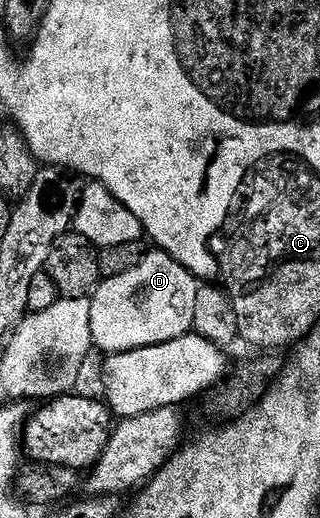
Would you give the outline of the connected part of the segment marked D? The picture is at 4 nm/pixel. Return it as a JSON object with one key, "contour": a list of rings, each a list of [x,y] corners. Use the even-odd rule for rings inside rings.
{"contour":[[[157,248],[151,249],[145,256],[144,260],[140,260],[140,264],[136,264],[136,268],[132,268],[129,272],[120,272],[120,276],[112,276],[111,278],[102,278],[97,286],[92,291],[90,298],[90,307],[92,308],[92,340],[95,347],[100,351],[103,350],[103,355],[119,354],[120,352],[128,352],[129,350],[139,350],[145,346],[155,346],[156,344],[164,344],[168,340],[176,340],[180,336],[191,333],[196,320],[196,292],[198,291],[200,282],[195,275],[188,272],[186,266],[178,263],[176,258],[167,254],[165,250]]]}

